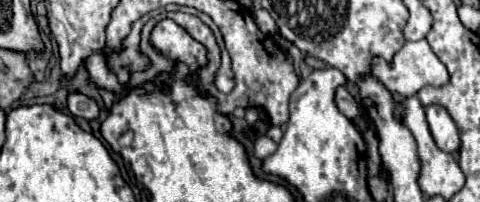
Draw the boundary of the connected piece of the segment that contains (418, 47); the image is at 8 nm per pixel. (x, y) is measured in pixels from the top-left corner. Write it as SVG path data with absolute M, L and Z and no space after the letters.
M426 39L420 41L406 41L402 45L402 49L398 49L392 57L392 61L388 63L384 57L372 57L372 65L370 65L372 75L392 93L400 93L400 95L416 95L420 91L420 87L426 85L440 85L448 81L448 71L446 67L440 63L440 59L436 59L434 51L428 47Z

